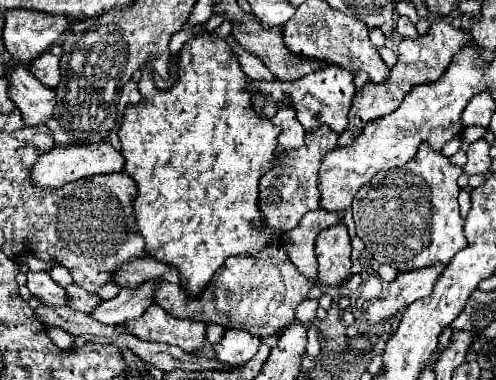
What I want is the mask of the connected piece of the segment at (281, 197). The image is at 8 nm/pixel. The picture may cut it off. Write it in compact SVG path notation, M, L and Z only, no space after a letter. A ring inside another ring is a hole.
M318 127L306 133L306 143L296 149L280 155L274 161L274 167L260 179L260 211L266 217L266 225L272 227L272 243L278 245L282 237L298 225L304 213L318 209L320 191L318 191L318 169L322 165L322 157L336 147L338 133L330 127Z

